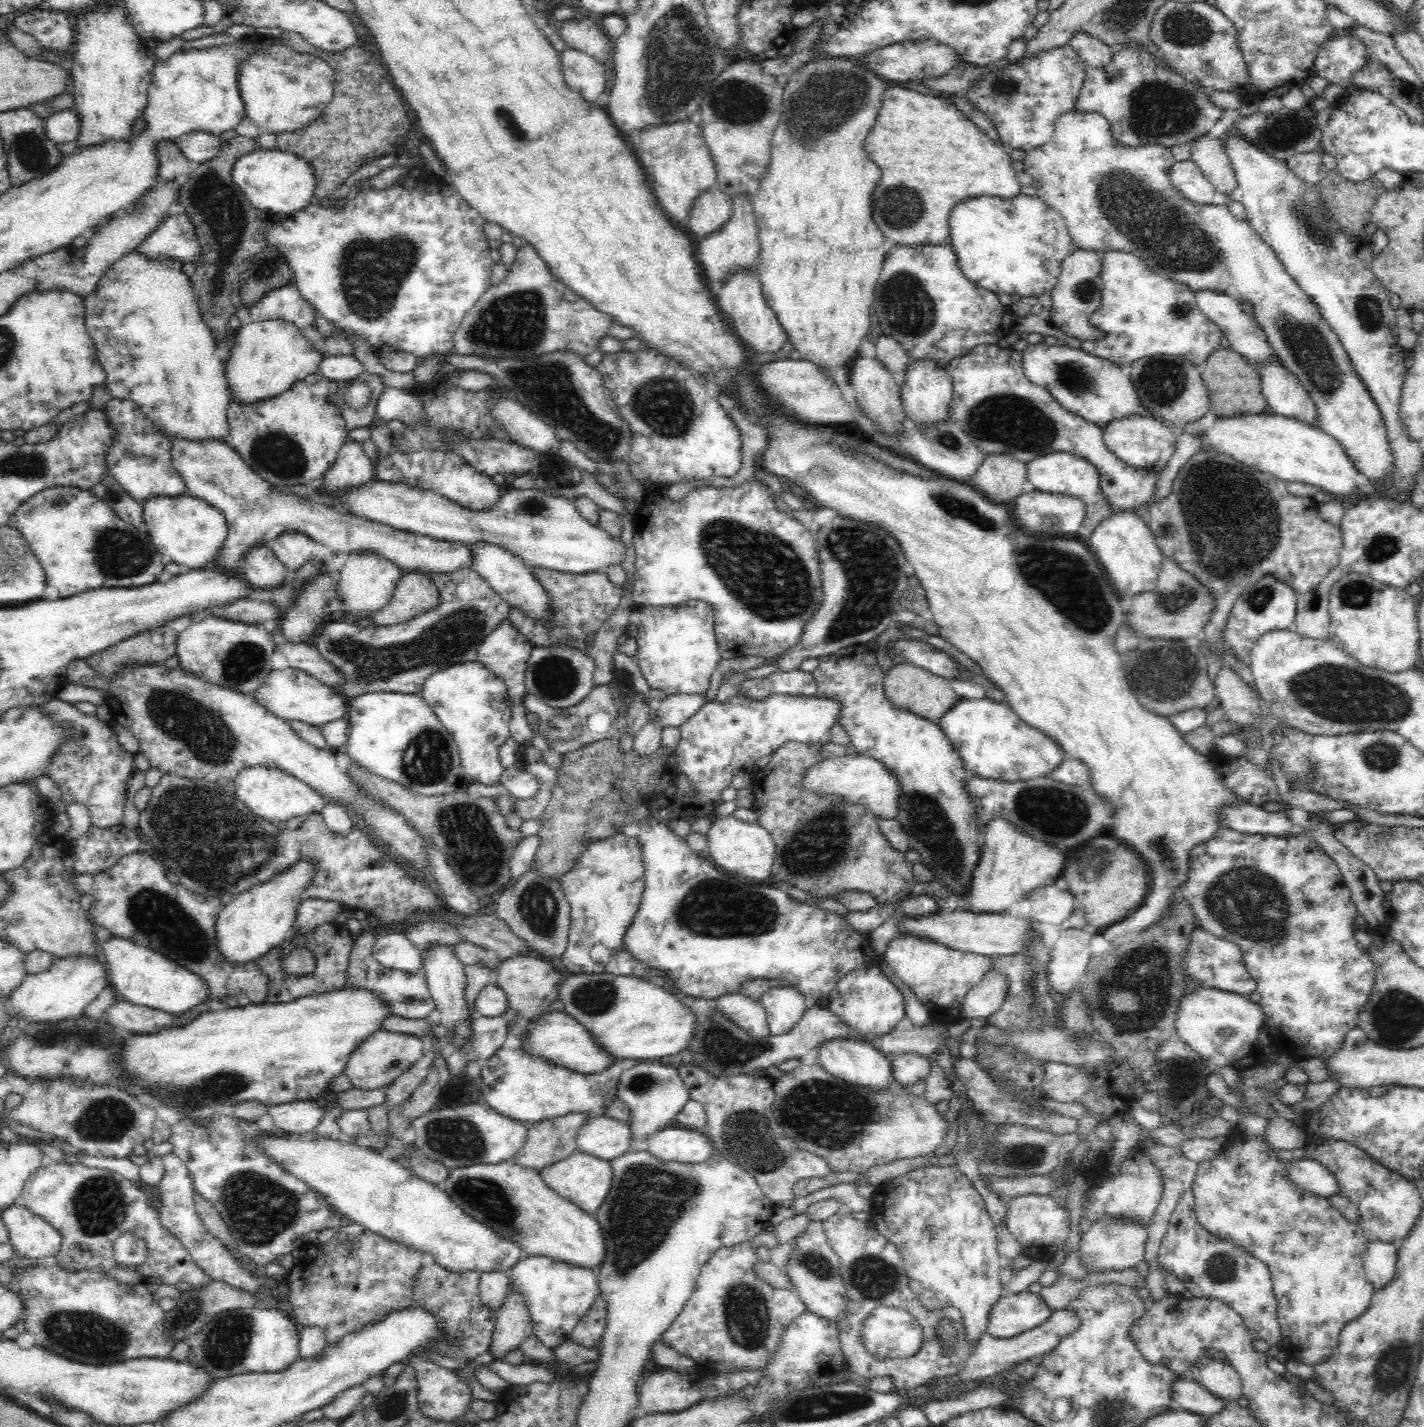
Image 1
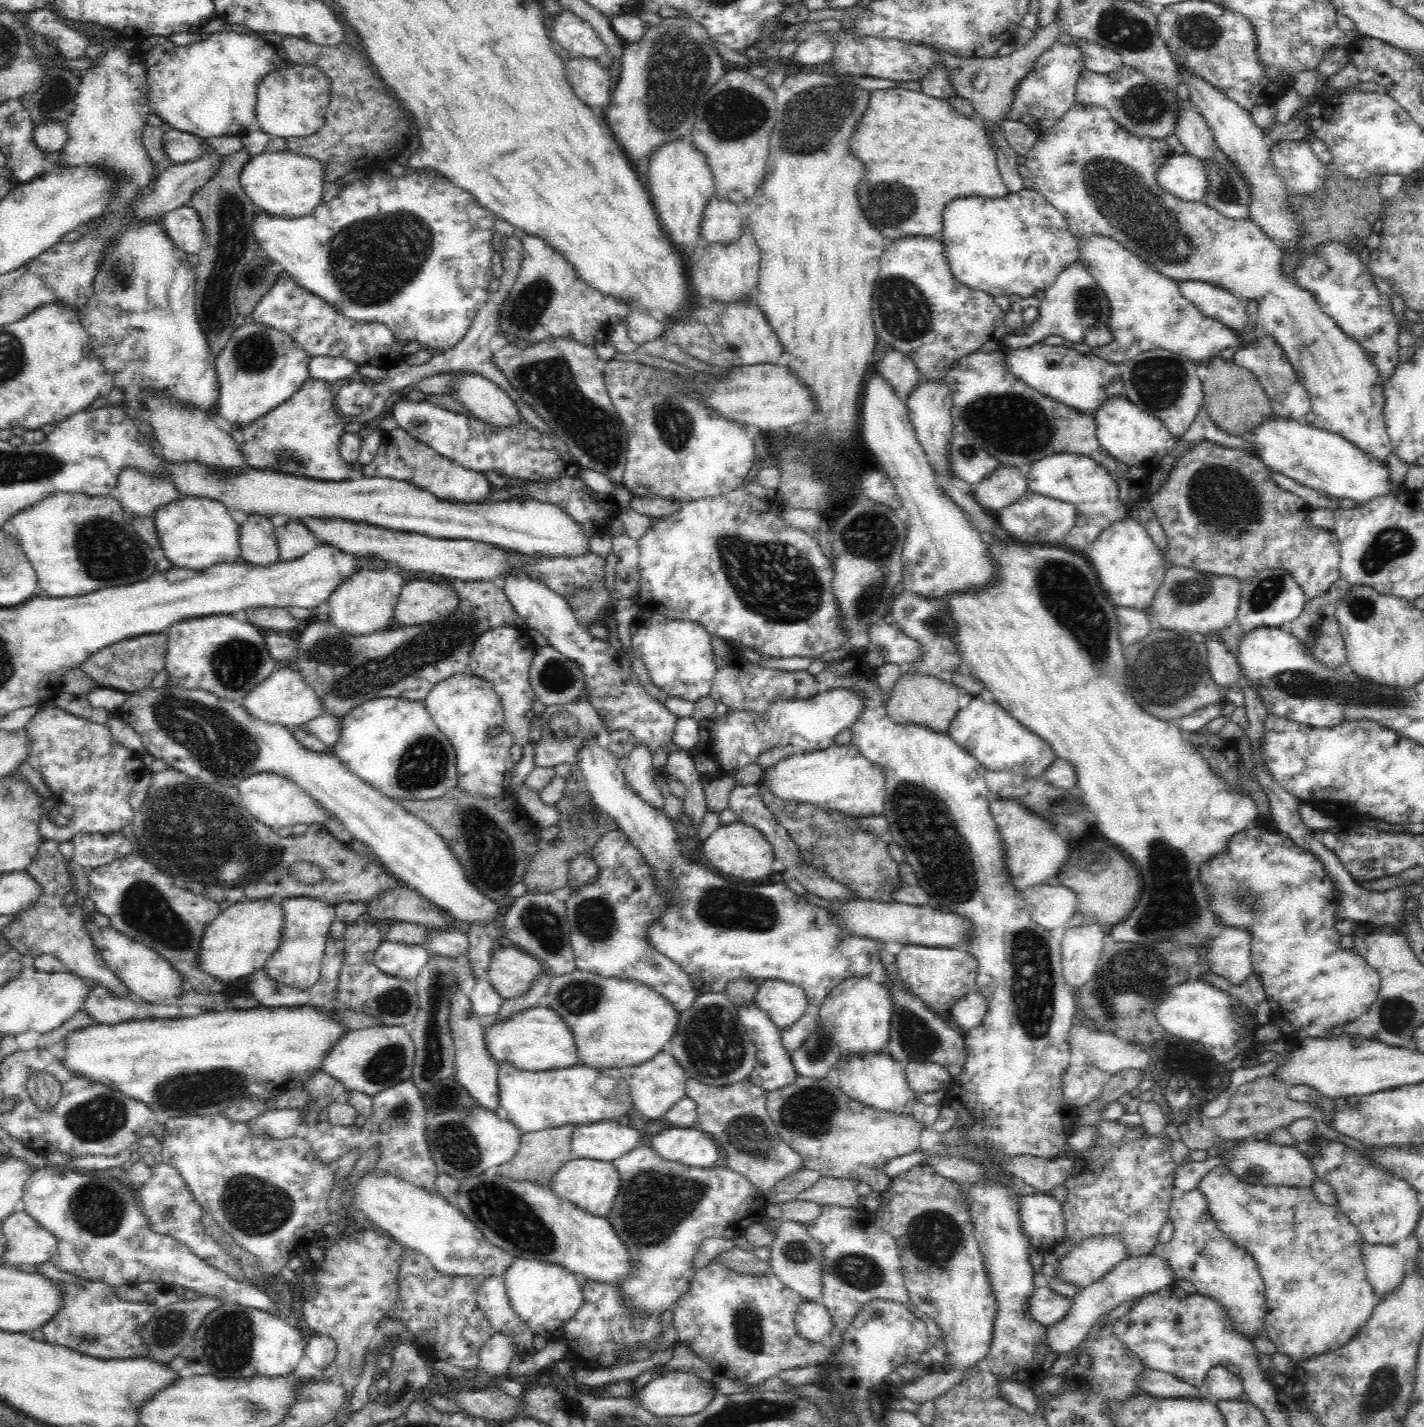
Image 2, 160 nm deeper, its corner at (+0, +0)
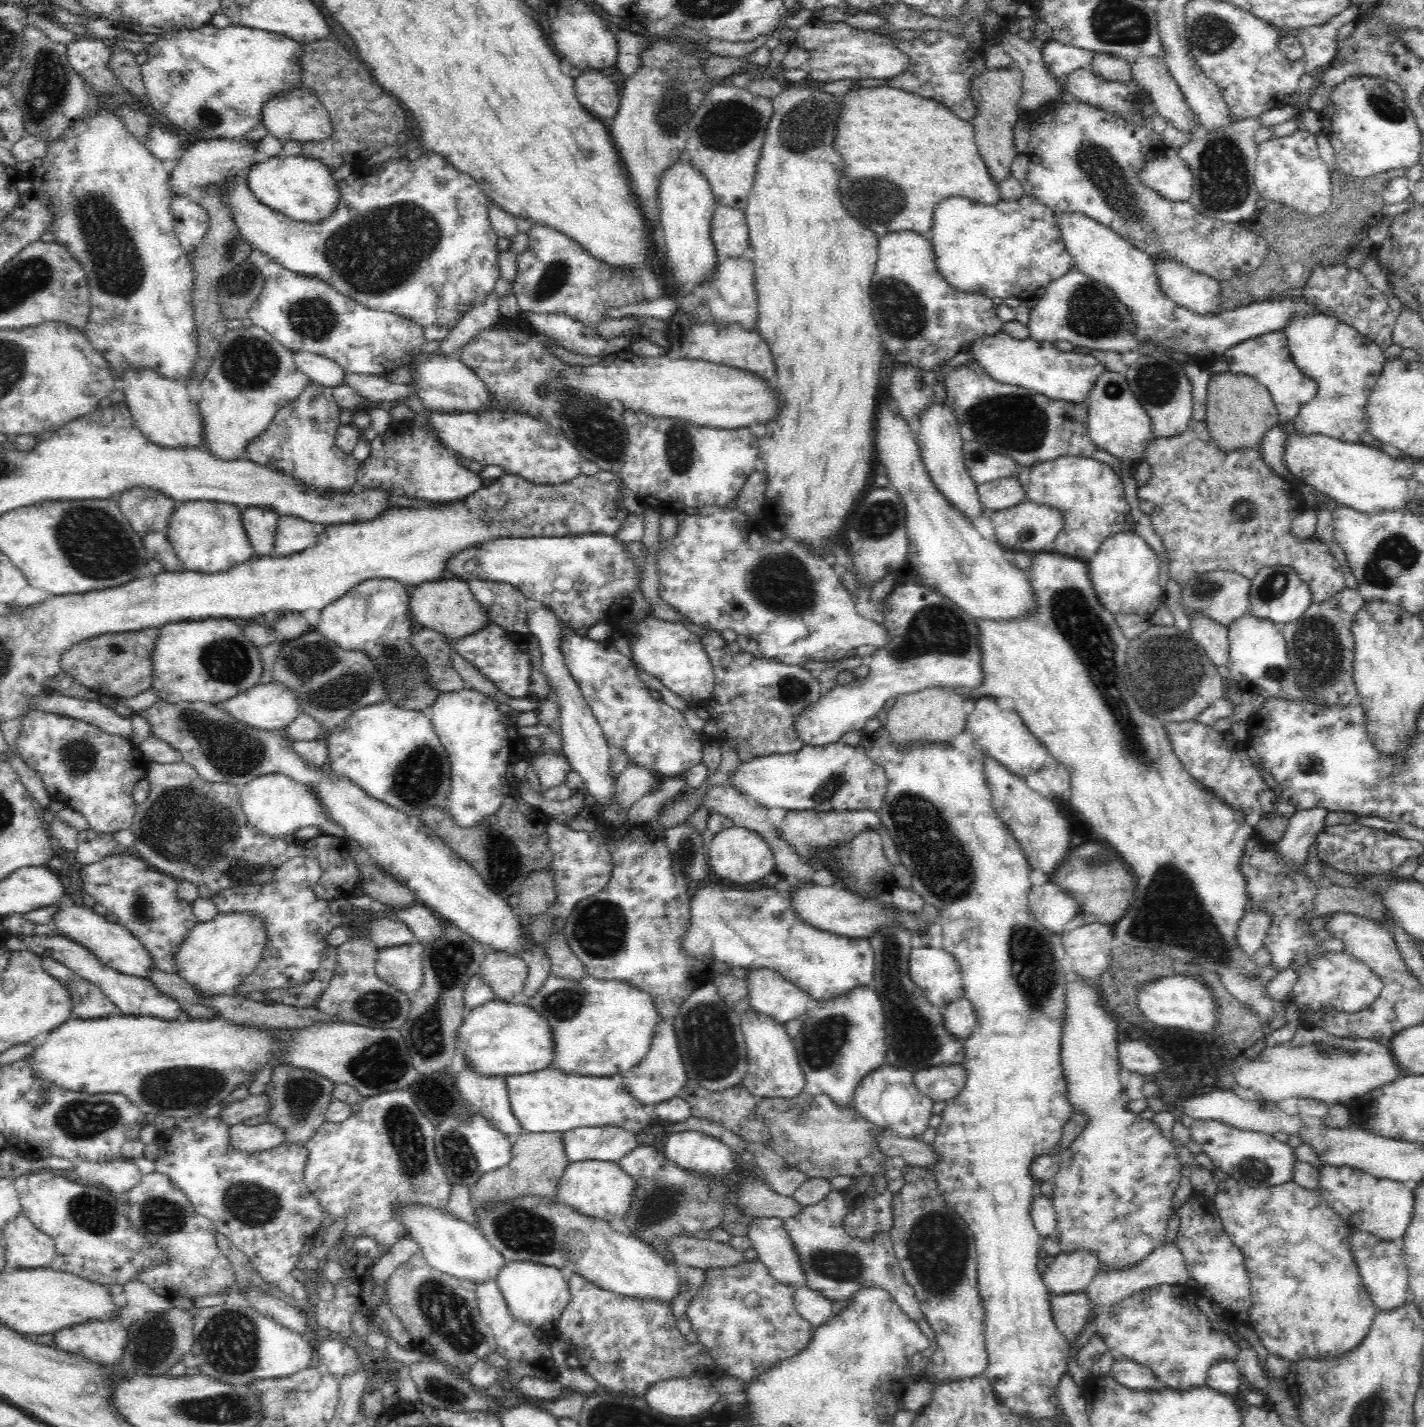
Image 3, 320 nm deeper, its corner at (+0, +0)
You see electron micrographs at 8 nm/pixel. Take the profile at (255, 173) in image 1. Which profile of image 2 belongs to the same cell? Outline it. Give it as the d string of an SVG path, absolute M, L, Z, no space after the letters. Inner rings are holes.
M268 149L254 155L244 165L240 184L256 208L275 217L302 218L324 203L324 169L315 158L288 150L275 152Z

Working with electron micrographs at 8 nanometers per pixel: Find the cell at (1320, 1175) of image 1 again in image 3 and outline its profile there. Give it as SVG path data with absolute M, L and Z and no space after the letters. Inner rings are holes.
M1195 1120L1188 1128L1190 1138L1200 1145L1200 1152L1212 1160L1220 1175L1226 1172L1250 1187L1278 1186L1292 1179L1292 1166L1296 1162L1294 1149L1275 1139L1273 1134L1240 1130L1218 1120Z

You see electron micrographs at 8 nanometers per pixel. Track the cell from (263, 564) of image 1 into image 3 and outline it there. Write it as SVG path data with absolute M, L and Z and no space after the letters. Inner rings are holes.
M244 506L241 519L258 557L270 556L280 514L267 506Z

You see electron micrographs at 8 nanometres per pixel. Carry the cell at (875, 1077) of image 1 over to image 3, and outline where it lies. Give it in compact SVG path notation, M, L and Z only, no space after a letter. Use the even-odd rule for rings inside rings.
M883 1062L882 1068L864 1077L856 1089L853 1106L866 1121L900 1138L923 1140L933 1112L931 1098L924 1096L915 1085L913 1073Z

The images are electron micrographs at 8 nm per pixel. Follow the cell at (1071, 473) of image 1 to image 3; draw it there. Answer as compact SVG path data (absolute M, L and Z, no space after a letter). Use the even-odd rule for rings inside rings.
M1068 455L1052 461L1037 463L1033 467L1022 467L1017 476L1024 489L1024 500L1042 506L1054 507L1062 515L1062 530L1050 544L1049 552L1066 555L1074 559L1091 561L1102 543L1112 535L1124 531L1134 531L1130 505L1124 498L1124 487L1114 469L1095 458Z

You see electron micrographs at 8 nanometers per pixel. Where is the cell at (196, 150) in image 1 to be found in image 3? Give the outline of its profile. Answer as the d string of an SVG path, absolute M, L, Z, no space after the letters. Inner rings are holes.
M155 125L150 126L148 134L141 142L154 157L161 161L178 159L185 150L180 145L180 137L172 134L170 130Z

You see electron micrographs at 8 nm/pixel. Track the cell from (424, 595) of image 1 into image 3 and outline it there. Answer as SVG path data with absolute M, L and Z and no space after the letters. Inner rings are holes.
M460 579L426 582L412 588L409 598L409 616L418 628L436 631L452 641L476 634L493 624L488 611L476 600L469 584Z

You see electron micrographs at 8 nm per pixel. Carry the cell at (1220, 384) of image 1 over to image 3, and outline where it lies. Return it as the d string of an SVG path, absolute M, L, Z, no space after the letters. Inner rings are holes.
M1230 372L1214 375L1208 383L1205 421L1209 438L1224 453L1258 450L1266 434L1280 425L1269 390L1250 376Z

